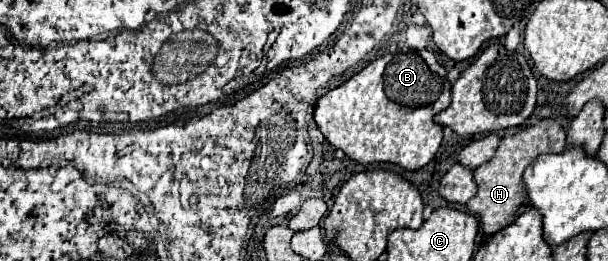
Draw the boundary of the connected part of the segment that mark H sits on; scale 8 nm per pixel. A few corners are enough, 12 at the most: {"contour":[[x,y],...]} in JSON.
{"contour":[[545,117],[503,137],[473,175],[467,209],[485,233],[525,213],[523,171],[541,153],[567,147]]}

